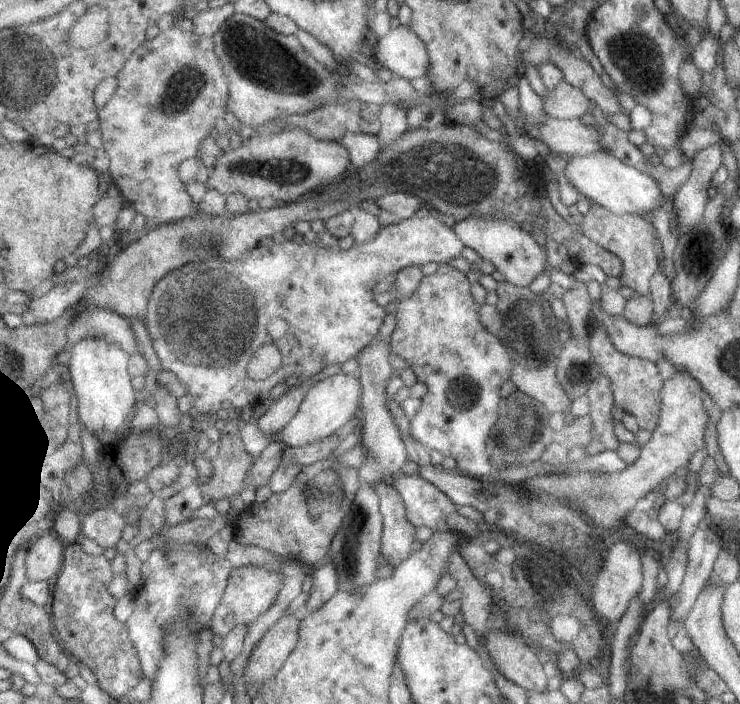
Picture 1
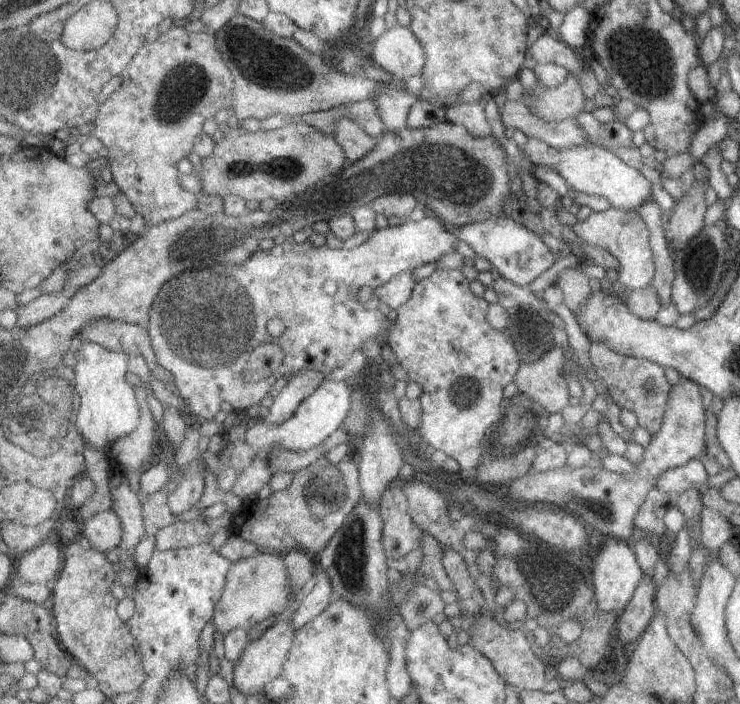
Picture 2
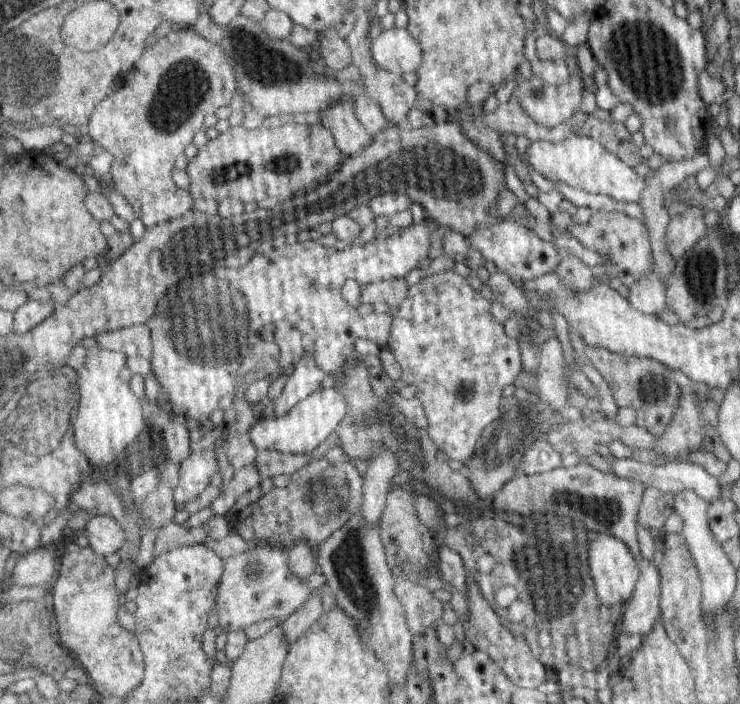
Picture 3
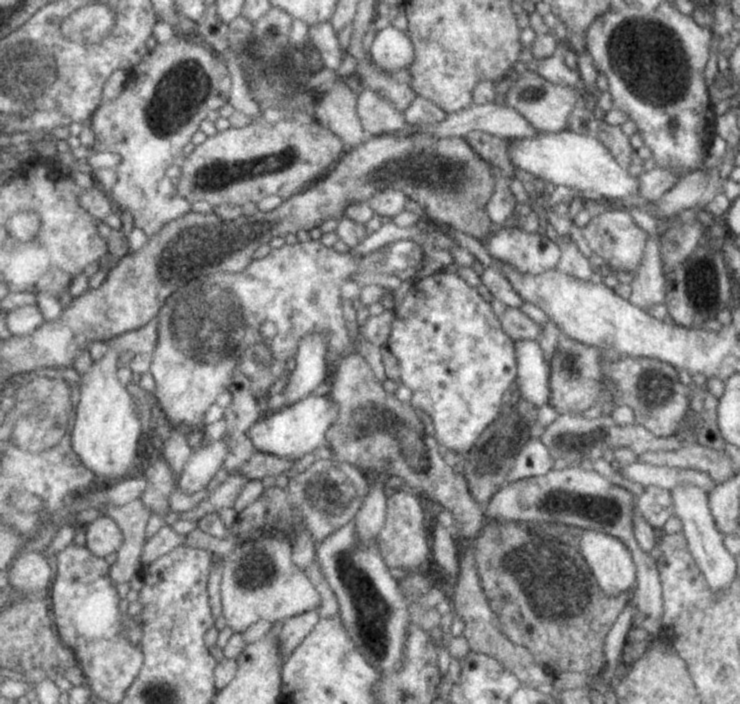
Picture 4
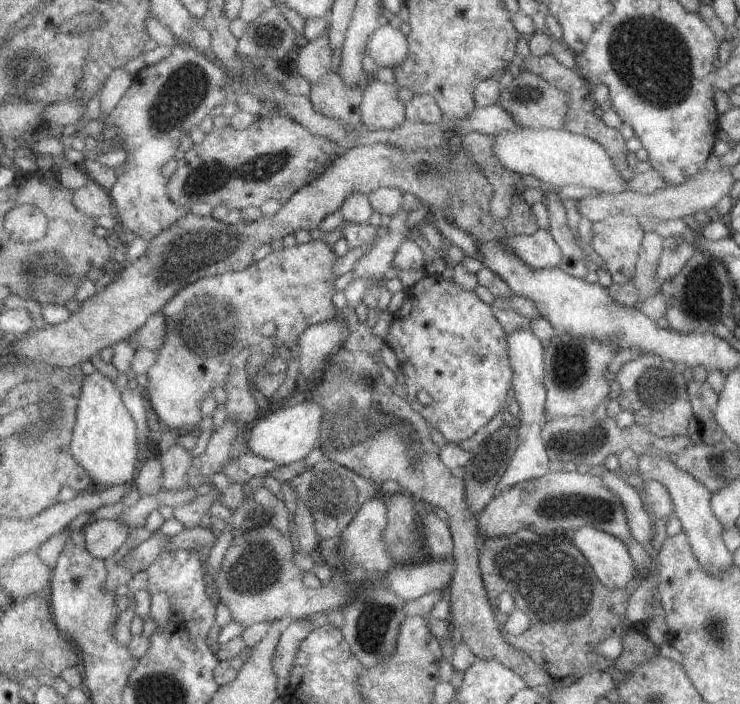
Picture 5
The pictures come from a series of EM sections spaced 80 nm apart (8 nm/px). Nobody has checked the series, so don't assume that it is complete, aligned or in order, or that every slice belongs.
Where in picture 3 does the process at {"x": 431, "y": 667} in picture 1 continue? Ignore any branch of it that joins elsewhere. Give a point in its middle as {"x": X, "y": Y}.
{"x": 476, "y": 691}

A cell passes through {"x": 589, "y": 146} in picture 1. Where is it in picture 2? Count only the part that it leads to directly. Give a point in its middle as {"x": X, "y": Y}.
{"x": 567, "y": 134}

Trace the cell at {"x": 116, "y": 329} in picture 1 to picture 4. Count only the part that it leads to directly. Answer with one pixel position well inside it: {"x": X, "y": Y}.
{"x": 144, "y": 341}

